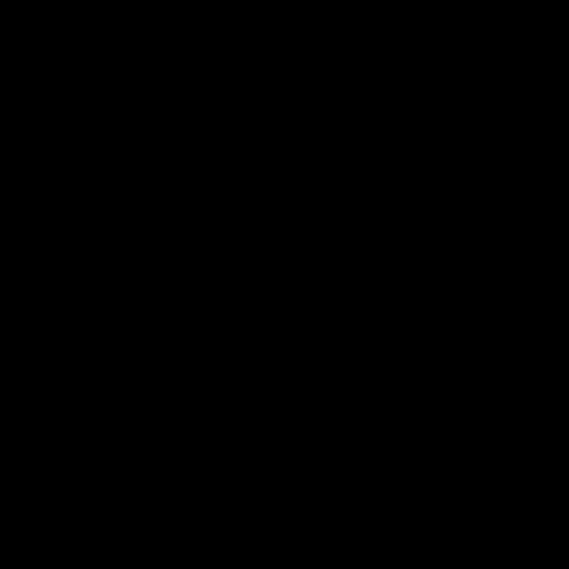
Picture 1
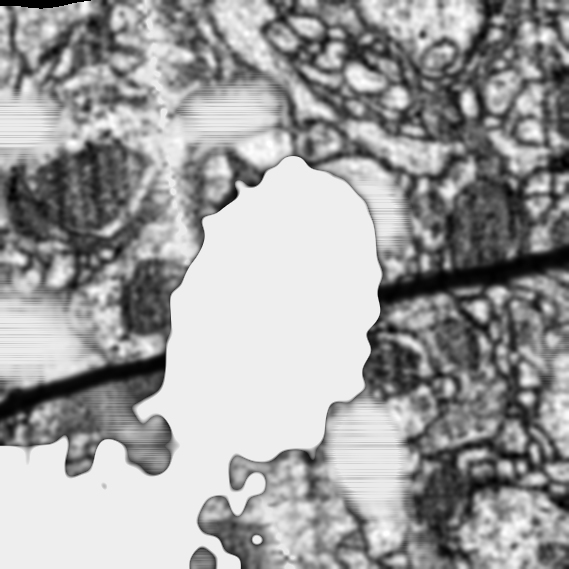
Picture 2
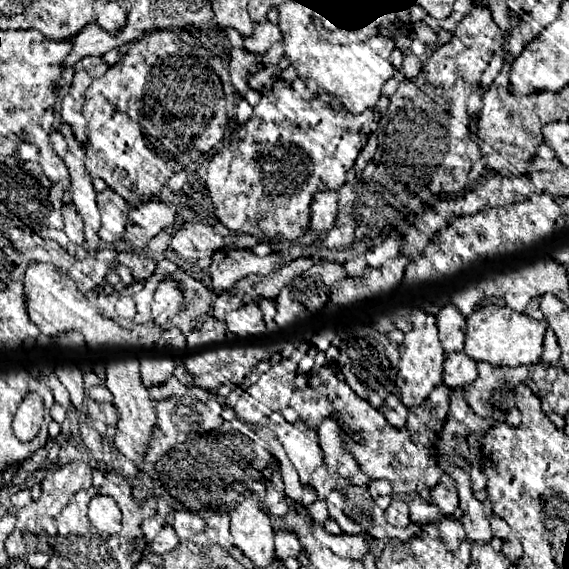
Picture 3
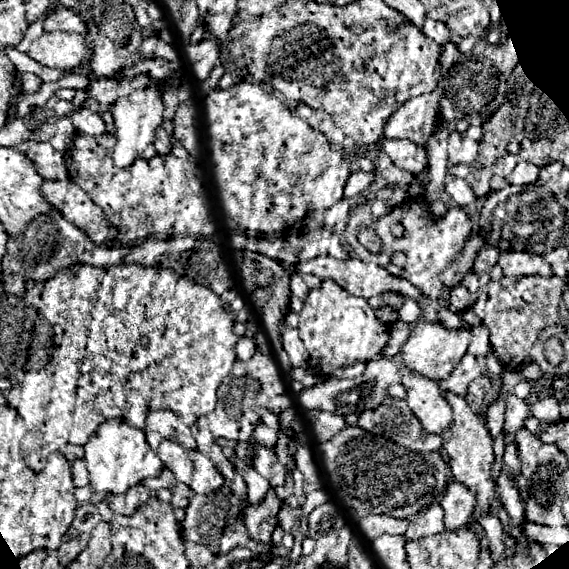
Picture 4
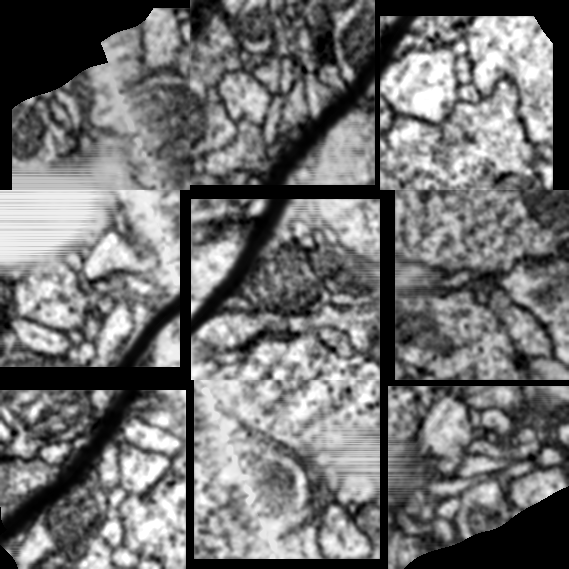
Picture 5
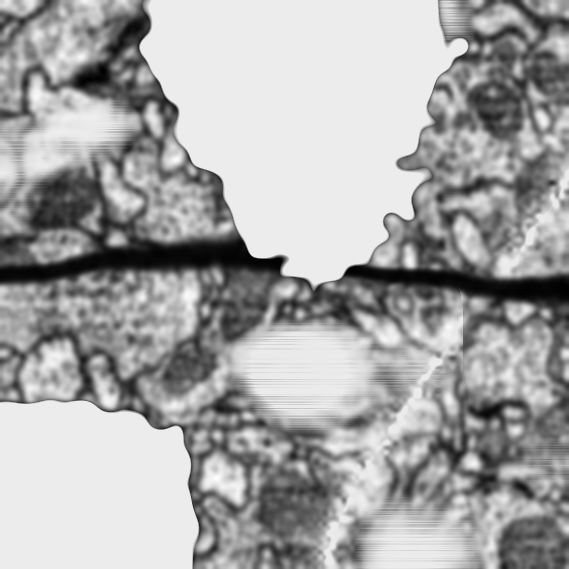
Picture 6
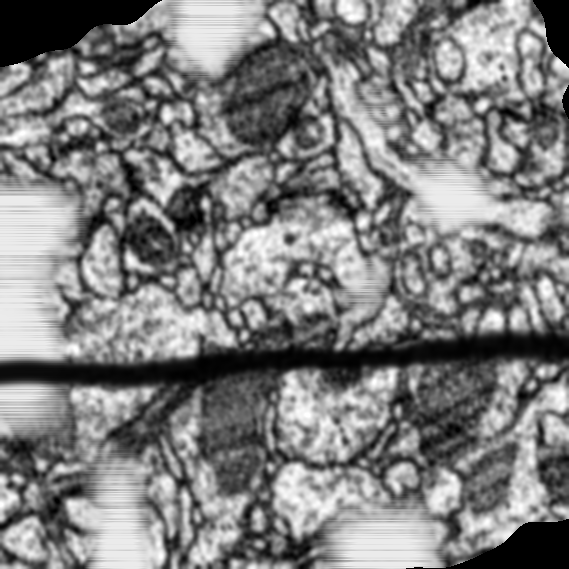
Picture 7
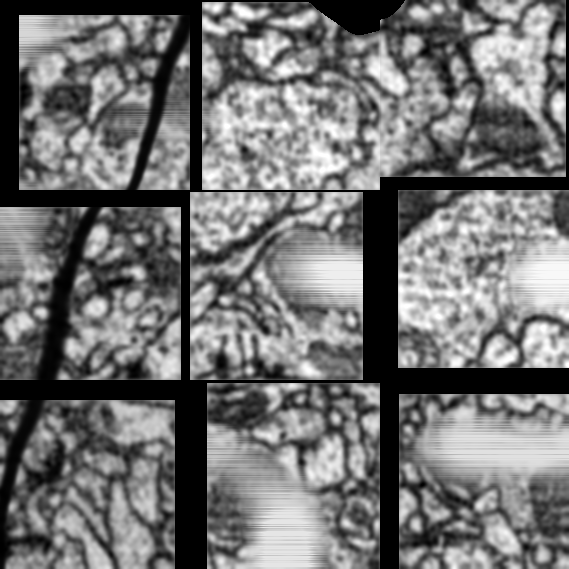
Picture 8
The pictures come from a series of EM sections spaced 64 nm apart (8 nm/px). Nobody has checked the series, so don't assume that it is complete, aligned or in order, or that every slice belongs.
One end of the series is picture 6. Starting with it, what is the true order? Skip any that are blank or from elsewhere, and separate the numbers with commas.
6, 8, 4, 5, 7, 3, 2

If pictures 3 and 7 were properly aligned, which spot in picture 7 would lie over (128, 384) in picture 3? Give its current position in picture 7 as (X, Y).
(373, 138)

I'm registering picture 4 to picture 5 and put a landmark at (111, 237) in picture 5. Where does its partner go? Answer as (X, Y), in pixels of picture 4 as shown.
(450, 360)

